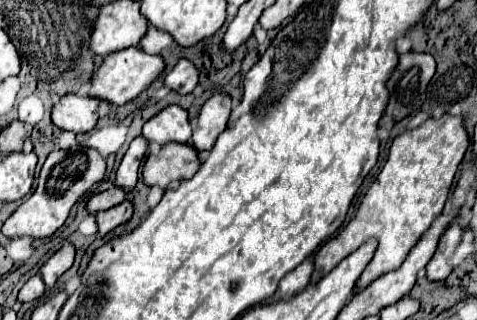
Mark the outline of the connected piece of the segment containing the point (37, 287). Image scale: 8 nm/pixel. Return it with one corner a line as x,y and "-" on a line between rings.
34,275
34,277
30,277
30,279
24,283
24,287
20,289
18,301
20,301
20,303
30,303
30,301
42,297
42,293
44,293
44,283
42,283
42,279
40,279
38,275

